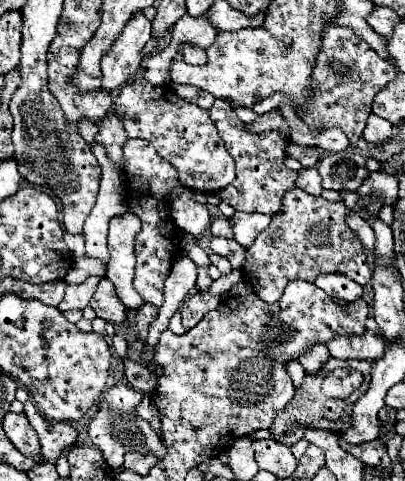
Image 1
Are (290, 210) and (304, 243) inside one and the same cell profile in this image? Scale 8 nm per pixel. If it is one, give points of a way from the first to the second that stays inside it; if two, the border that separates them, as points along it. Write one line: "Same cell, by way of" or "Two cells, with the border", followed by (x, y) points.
Same cell, by way of (295, 223)

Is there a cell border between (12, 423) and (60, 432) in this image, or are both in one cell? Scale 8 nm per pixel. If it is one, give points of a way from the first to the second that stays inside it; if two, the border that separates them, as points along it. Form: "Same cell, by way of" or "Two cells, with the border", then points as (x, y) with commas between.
Two cells, with the border (24, 412), (29, 423), (39, 436), (41, 444), (40, 457)

